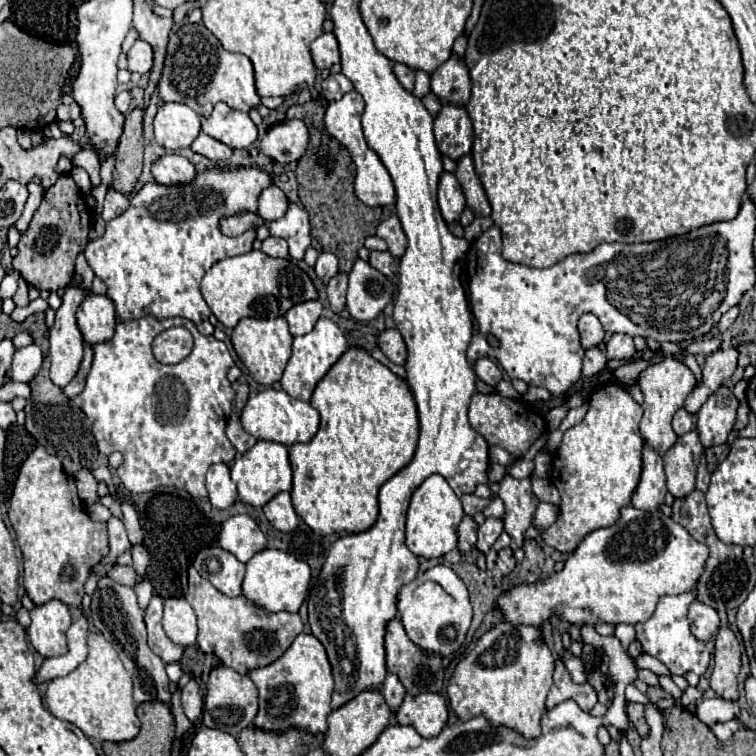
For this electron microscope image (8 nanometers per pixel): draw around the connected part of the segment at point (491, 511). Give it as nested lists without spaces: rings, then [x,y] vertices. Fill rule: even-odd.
[[[495,497],[495,499],[483,509],[483,515],[485,515],[485,517],[503,517],[503,513],[505,513],[505,505],[503,505],[503,501],[501,501],[499,497]]]

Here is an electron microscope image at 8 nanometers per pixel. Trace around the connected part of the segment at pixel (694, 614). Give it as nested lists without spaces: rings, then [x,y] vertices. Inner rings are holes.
[[[695,599],[689,607],[689,623],[691,623],[691,631],[697,639],[709,641],[719,629],[719,615],[713,607]]]

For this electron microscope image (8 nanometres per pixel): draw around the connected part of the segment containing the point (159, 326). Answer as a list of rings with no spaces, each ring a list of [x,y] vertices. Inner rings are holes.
[[[153,315],[135,319],[135,321],[121,321],[111,341],[99,343],[93,347],[95,357],[91,371],[87,375],[87,385],[81,395],[73,401],[75,405],[93,419],[93,435],[97,447],[103,455],[111,455],[111,451],[121,451],[125,461],[117,469],[117,475],[125,489],[131,493],[149,493],[161,485],[171,485],[177,489],[185,489],[197,499],[207,497],[205,489],[205,473],[213,463],[231,463],[235,459],[235,447],[225,435],[225,423],[231,413],[231,401],[235,391],[227,378],[227,371],[233,367],[233,359],[225,347],[225,343],[217,341],[215,337],[205,337],[197,331],[195,323],[183,317],[171,319],[155,319]],[[173,325],[183,325],[191,331],[195,345],[187,359],[177,365],[163,365],[159,363],[153,353],[151,345],[159,331],[165,331]]]

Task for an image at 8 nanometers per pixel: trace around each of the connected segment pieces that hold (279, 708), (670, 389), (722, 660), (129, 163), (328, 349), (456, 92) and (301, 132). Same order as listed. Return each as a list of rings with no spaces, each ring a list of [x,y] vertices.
[[[301,633],[277,661],[253,669],[247,675],[259,691],[259,711],[251,723],[253,727],[261,727],[263,731],[289,731],[289,727],[301,727],[303,731],[313,731],[313,735],[327,733],[333,675],[325,647],[319,639]]]
[[[665,357],[655,365],[649,365],[647,369],[643,369],[637,377],[637,385],[645,397],[643,401],[643,419],[641,419],[641,435],[643,439],[661,455],[667,453],[669,447],[673,447],[673,443],[677,441],[677,435],[671,429],[671,419],[675,415],[675,411],[683,405],[685,397],[689,395],[689,391],[695,387],[697,379],[695,375],[689,371],[689,367],[685,363],[681,363],[675,357]]]
[[[723,627],[715,637],[715,669],[711,675],[711,689],[723,699],[737,699],[739,669],[741,669],[741,645],[735,633],[729,627]]]
[[[131,109],[127,113],[123,135],[117,145],[113,189],[123,195],[129,195],[141,175],[141,163],[143,163],[143,111]]]
[[[319,317],[319,321],[315,323],[311,333],[295,337],[295,341],[293,341],[293,355],[285,367],[283,377],[281,377],[283,391],[287,391],[295,399],[309,401],[315,391],[315,385],[325,377],[329,367],[333,367],[333,363],[347,351],[347,347],[349,345],[347,345],[345,333],[331,319]]]
[[[451,57],[431,75],[431,91],[441,99],[443,105],[463,107],[471,95],[469,71],[459,57]]]
[[[291,119],[273,125],[261,139],[261,149],[273,161],[281,165],[289,165],[301,159],[301,155],[307,149],[307,141],[309,141],[309,133],[305,123],[299,119]]]

